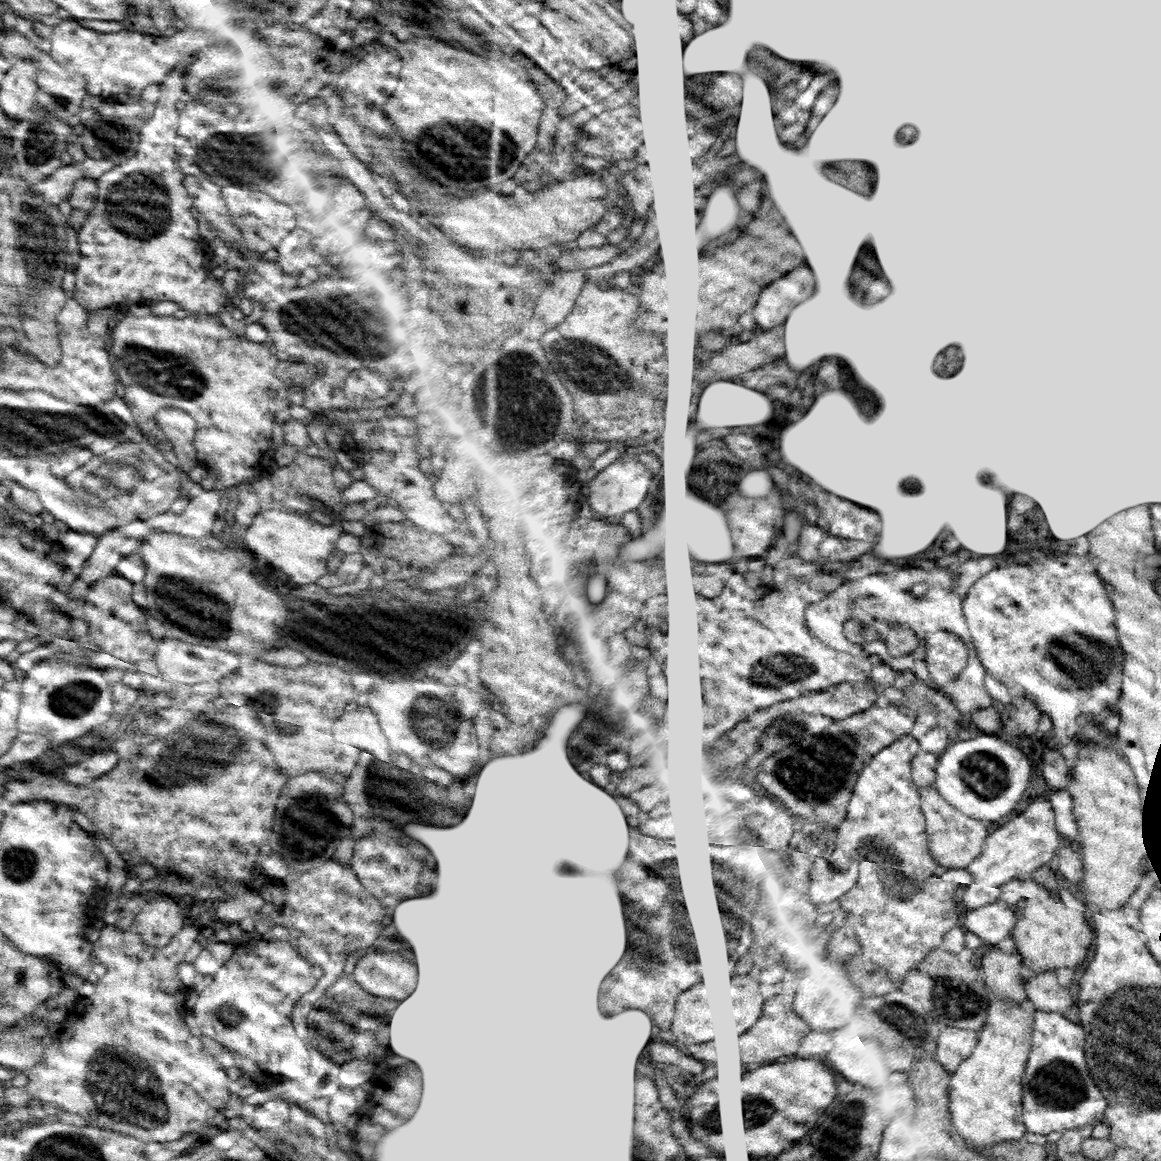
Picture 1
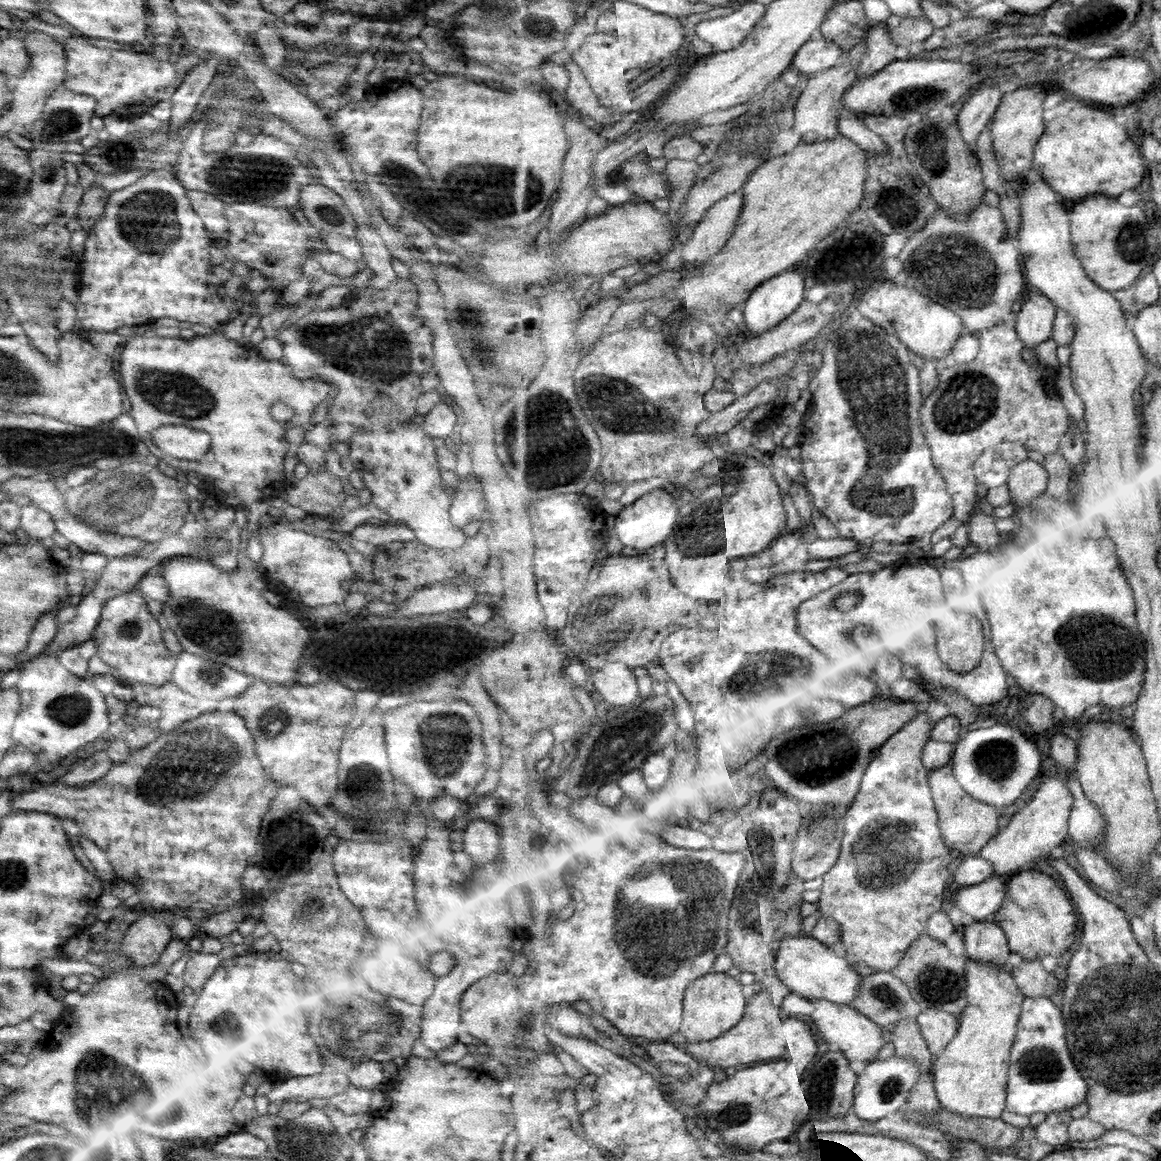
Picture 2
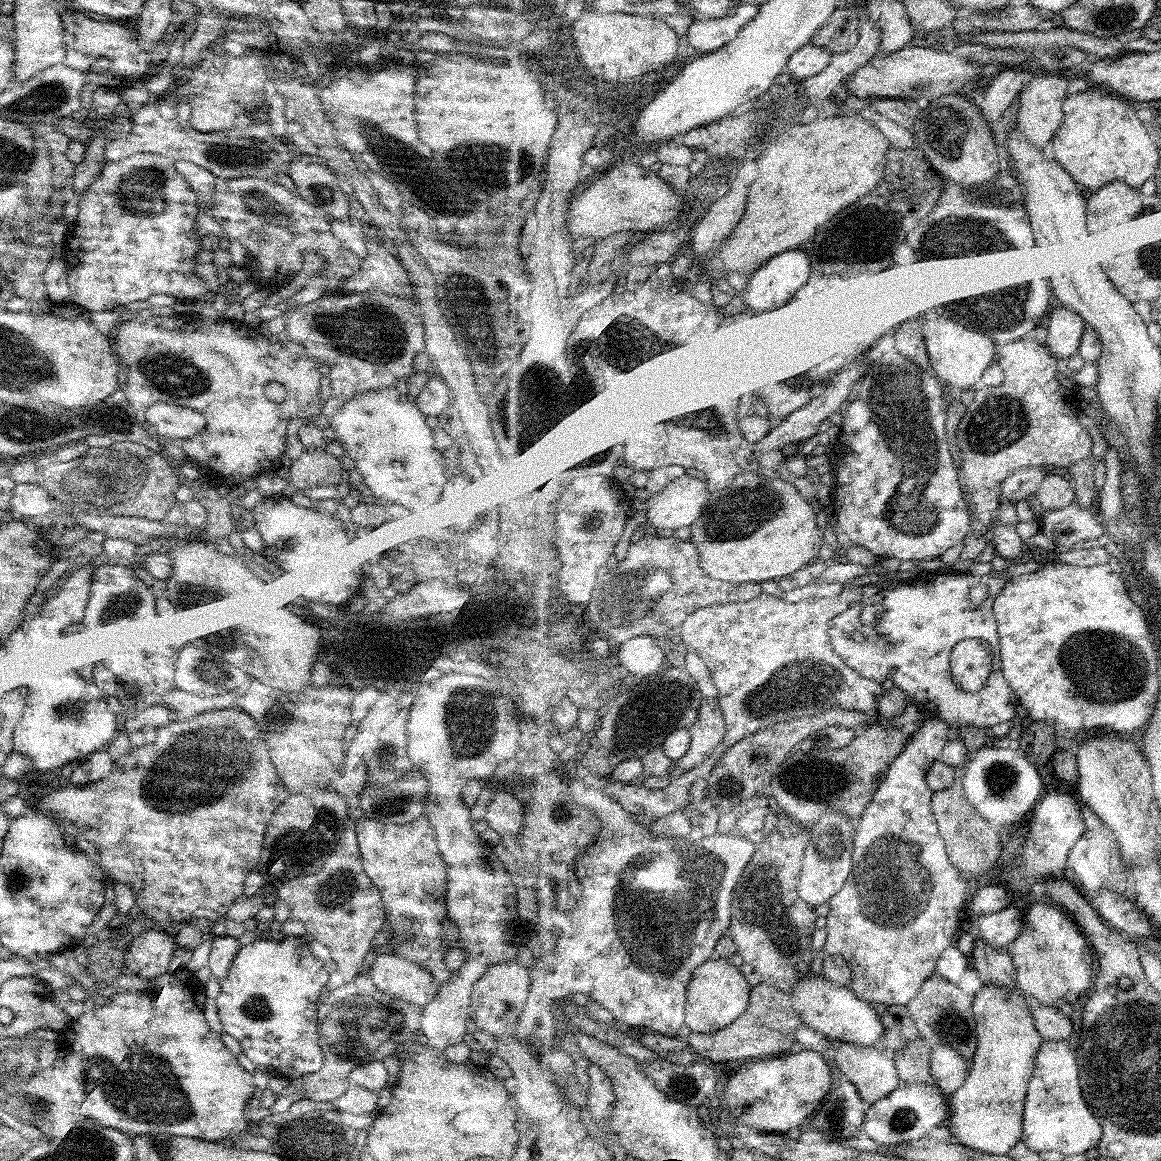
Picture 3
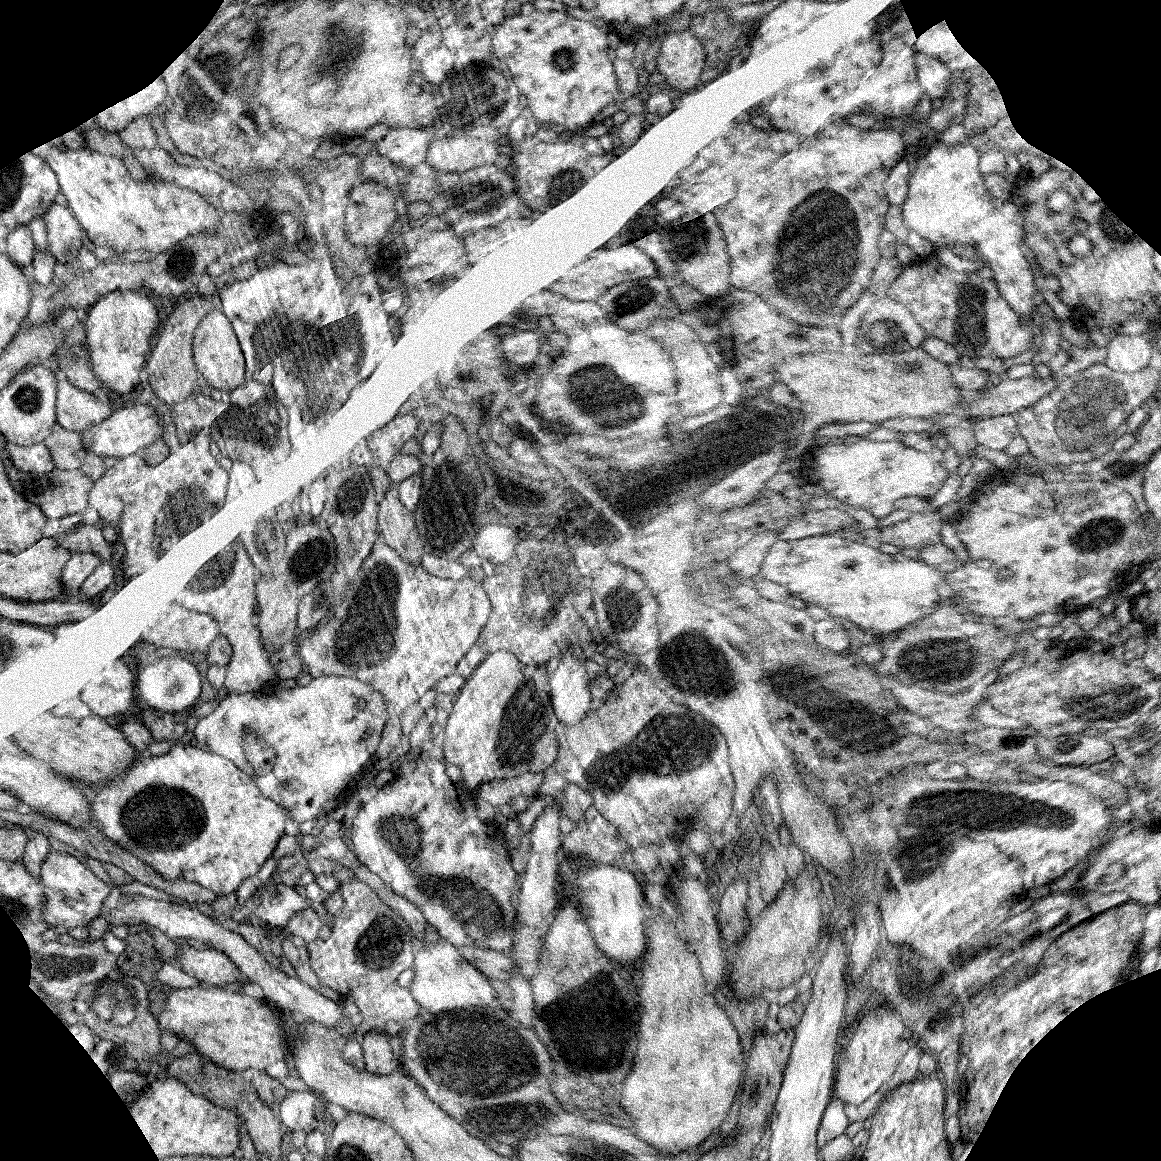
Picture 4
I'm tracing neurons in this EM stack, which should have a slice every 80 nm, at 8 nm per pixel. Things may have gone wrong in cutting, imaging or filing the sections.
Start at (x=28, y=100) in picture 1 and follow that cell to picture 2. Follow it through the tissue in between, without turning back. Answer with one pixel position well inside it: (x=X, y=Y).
(x=46, y=70)

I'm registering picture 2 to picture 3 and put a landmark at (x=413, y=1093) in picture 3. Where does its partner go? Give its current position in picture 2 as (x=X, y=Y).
(x=407, y=1095)

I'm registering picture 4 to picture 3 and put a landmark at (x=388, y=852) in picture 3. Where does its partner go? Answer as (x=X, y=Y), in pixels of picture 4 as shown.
(x=608, y=261)

